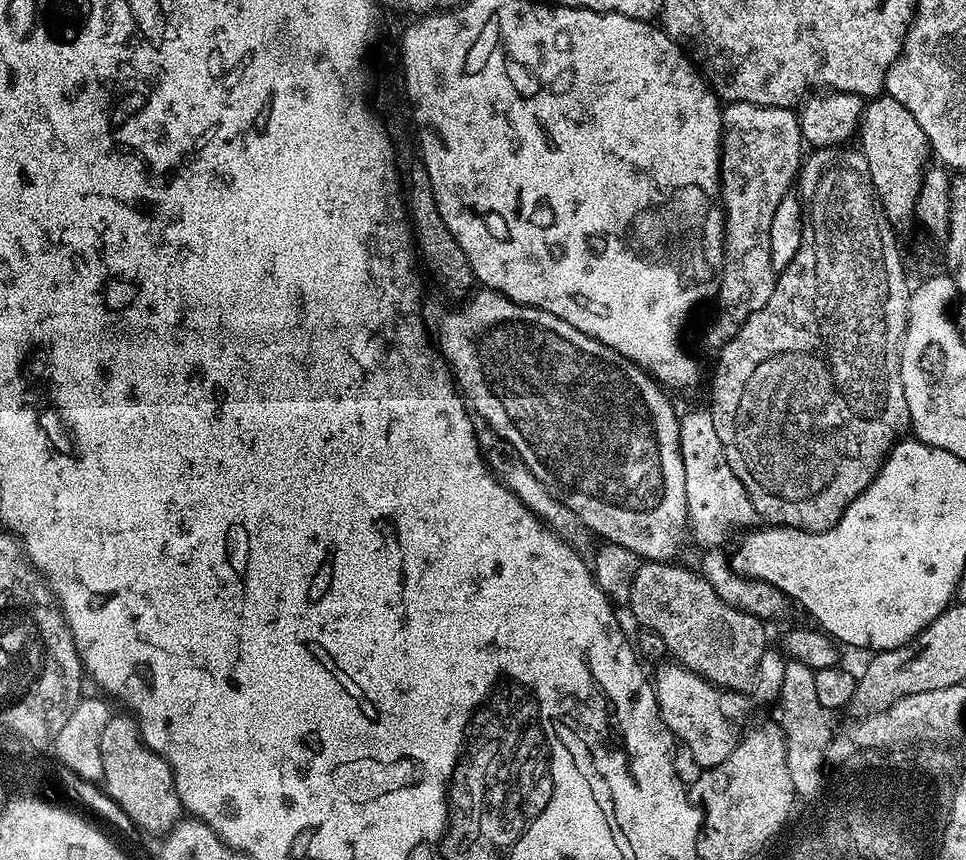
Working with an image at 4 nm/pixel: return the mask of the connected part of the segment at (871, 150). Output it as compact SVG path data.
M881 94L869 99L864 106L864 113L860 115L860 126L858 129L859 151L864 153L868 173L872 176L872 185L877 196L880 197L880 205L888 215L888 220L893 226L900 226L903 220L912 220L916 211L916 199L920 193L920 187L924 181L926 165L930 160L930 149L926 134L922 134L922 126L918 126L914 114L902 106L893 96Z

